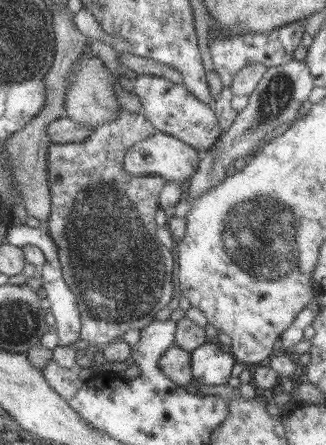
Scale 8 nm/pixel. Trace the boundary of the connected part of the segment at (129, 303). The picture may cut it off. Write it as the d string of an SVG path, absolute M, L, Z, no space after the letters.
M119 108L115 120L95 126L85 139L77 143L50 143L47 147L51 208L45 228L58 249L58 267L63 280L76 298L80 320L79 345L103 347L127 330L145 328L172 298L171 250L157 239L155 230L158 227L154 221L158 195L165 184L157 175L127 174L122 166L127 149L154 131L142 112L131 114Z

